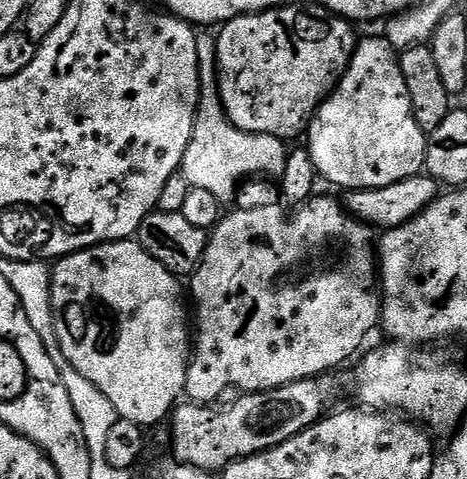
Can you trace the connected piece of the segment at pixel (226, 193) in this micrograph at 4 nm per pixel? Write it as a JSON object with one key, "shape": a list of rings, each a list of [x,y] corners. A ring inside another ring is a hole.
{"shape":[[[203,30],[198,33],[199,109],[195,111],[195,125],[193,126],[191,141],[185,150],[181,174],[192,188],[209,190],[209,194],[213,194],[213,198],[217,198],[220,205],[227,206],[227,203],[235,196],[235,187],[238,186],[239,180],[245,179],[246,176],[281,177],[284,170],[286,170],[289,148],[282,140],[278,140],[272,136],[262,136],[256,132],[237,130],[237,126],[233,126],[233,122],[229,122],[229,118],[225,114],[223,103],[219,97],[219,82],[215,75],[215,36],[207,32],[210,31]]]}

